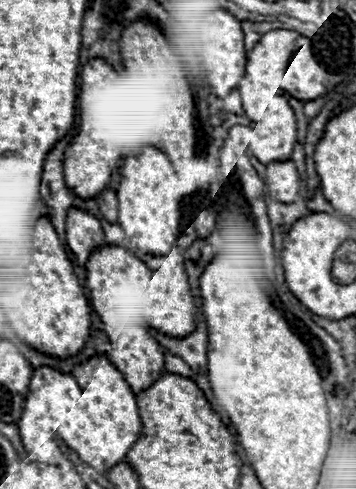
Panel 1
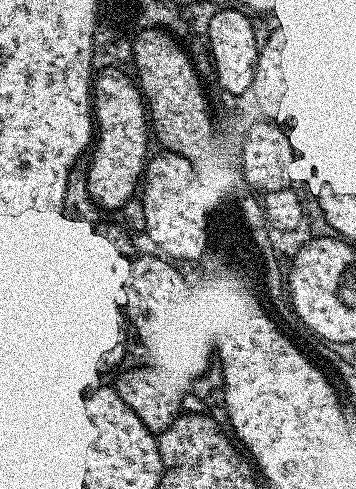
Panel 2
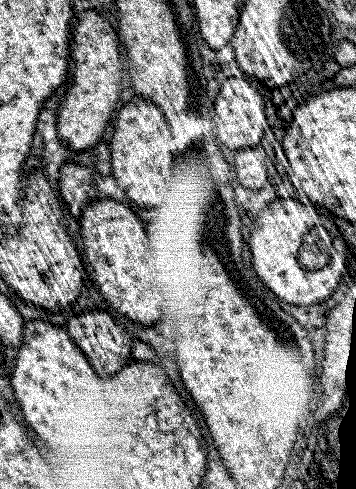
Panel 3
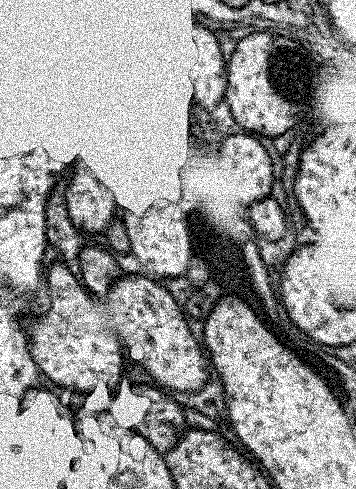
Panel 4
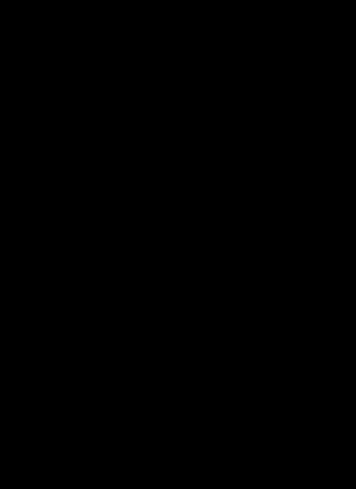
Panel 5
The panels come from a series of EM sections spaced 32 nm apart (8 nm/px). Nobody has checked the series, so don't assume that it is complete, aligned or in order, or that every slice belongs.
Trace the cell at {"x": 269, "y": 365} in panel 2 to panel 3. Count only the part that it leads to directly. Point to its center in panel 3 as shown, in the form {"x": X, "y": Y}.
{"x": 232, "y": 365}

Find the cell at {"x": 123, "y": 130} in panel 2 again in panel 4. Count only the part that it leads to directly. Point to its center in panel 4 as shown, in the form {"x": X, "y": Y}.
{"x": 94, "y": 191}

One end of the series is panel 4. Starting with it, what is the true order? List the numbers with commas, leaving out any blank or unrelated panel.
4, 1, 3, 2

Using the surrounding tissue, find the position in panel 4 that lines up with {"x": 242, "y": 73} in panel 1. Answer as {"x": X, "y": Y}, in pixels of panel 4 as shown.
{"x": 226, "y": 84}

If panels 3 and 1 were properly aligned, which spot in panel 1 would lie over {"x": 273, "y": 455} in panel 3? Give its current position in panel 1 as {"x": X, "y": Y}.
{"x": 307, "y": 470}

